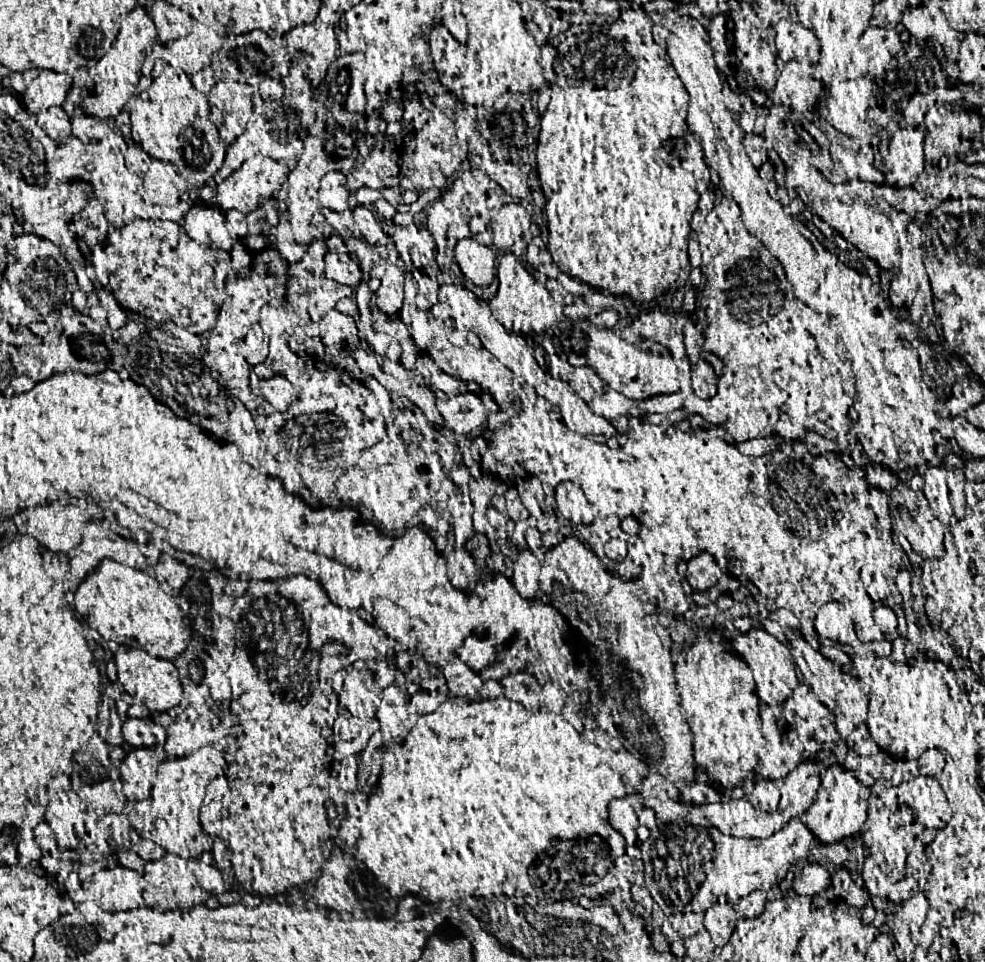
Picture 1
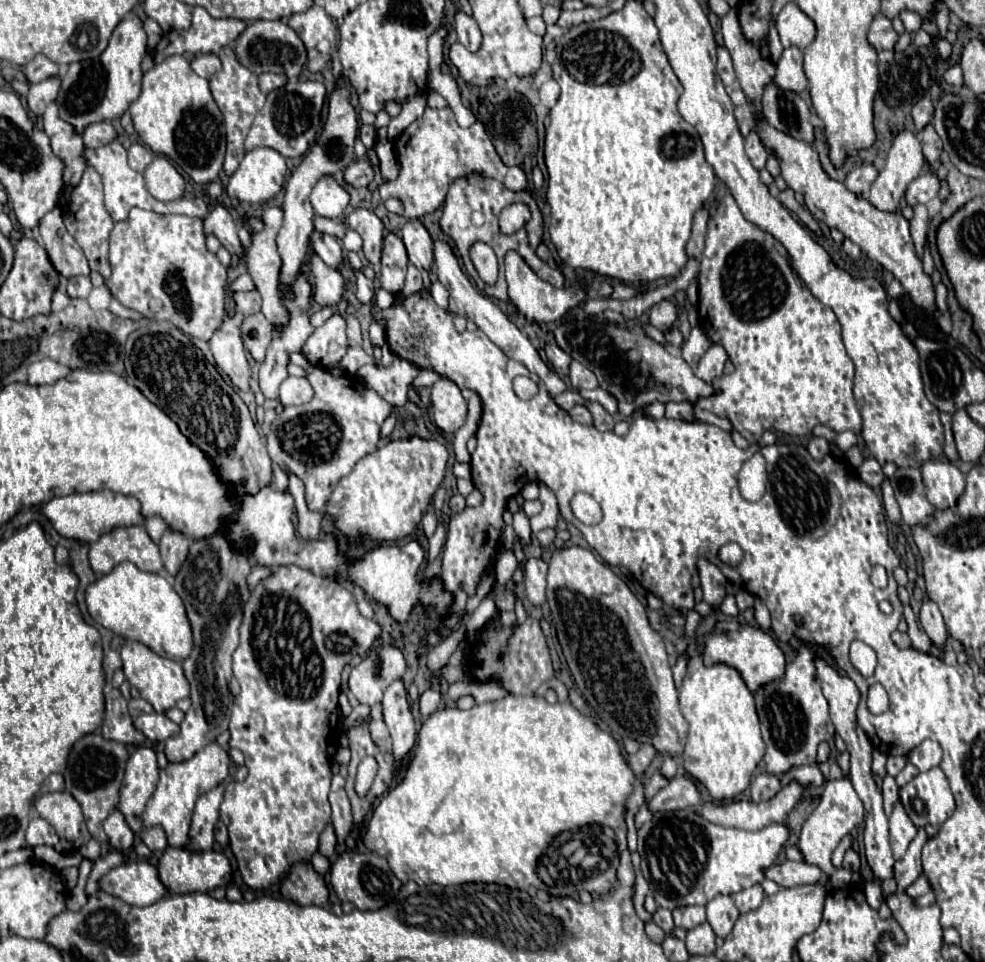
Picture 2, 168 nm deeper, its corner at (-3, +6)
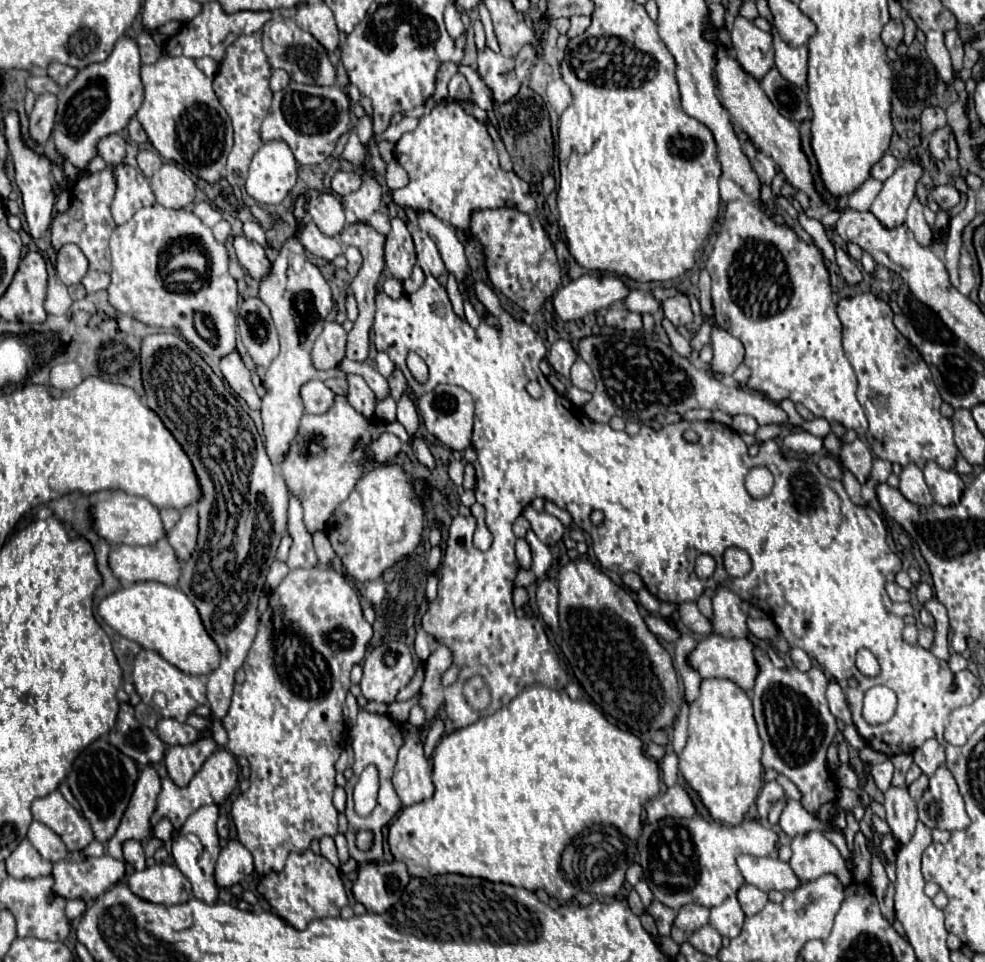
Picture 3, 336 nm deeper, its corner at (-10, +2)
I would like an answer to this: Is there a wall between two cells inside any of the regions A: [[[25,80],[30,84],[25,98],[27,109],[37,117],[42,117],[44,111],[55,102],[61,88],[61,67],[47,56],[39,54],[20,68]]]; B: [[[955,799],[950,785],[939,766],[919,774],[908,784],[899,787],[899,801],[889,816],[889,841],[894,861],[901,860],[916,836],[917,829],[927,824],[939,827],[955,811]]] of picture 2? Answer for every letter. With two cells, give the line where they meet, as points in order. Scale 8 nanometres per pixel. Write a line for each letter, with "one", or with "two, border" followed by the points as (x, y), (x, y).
A: two, border (59, 75), (51, 75), (30, 84)
B: two, border (899, 800), (903, 810), (916, 829)

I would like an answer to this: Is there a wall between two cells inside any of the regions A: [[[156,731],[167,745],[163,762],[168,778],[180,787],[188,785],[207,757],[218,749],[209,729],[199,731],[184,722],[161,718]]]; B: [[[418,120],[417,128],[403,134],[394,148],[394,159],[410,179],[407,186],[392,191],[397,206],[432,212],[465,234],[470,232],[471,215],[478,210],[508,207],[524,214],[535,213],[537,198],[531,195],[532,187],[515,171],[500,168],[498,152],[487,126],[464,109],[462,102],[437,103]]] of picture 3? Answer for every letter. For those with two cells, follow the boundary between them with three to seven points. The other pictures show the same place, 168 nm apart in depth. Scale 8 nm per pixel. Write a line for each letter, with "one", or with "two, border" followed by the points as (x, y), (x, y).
A: two, border (200, 731), (199, 737), (192, 743), (170, 744), (167, 746)
B: one

